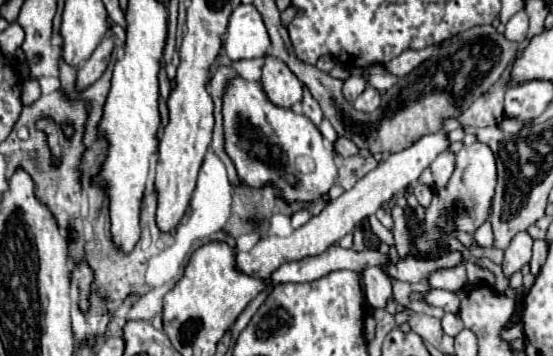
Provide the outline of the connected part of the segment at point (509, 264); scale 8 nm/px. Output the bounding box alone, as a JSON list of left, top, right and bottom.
[502,232,534,278]

